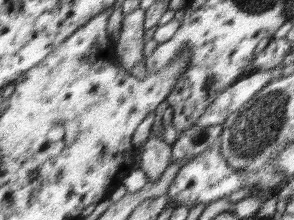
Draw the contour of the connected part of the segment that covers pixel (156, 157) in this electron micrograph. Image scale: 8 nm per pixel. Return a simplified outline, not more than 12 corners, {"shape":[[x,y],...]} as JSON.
{"shape":[[151,132],[142,147],[141,169],[156,182],[171,163],[171,146]]}

